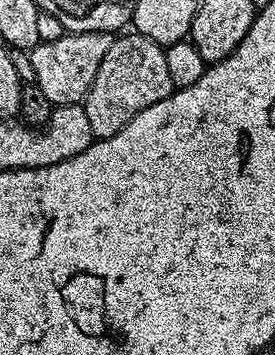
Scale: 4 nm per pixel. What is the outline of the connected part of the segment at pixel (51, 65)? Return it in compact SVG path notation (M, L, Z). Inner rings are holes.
M68 32L58 38L58 42L41 40L28 52L34 66L36 87L46 94L53 106L80 104L88 97L98 66L102 66L102 58L106 58L106 50L110 50L113 39L111 32Z

